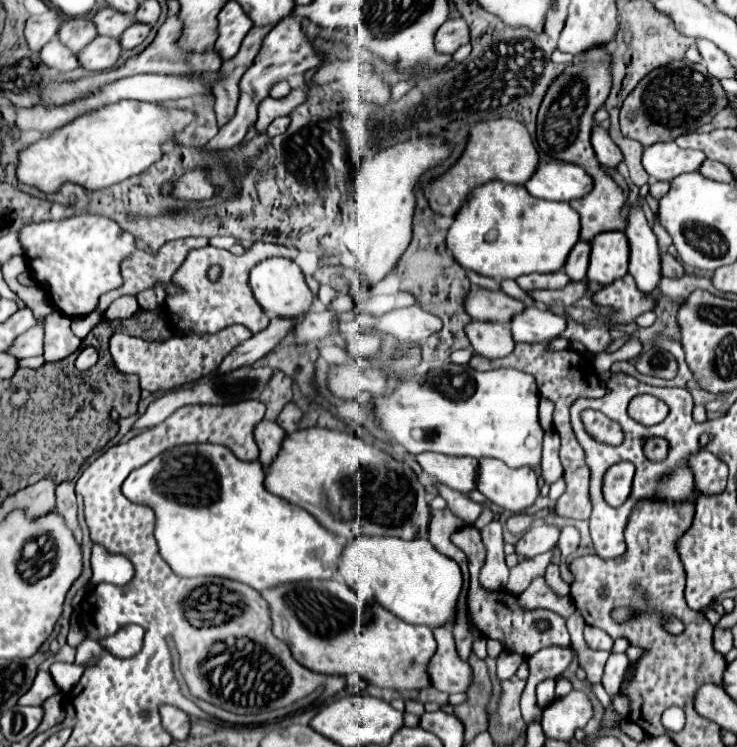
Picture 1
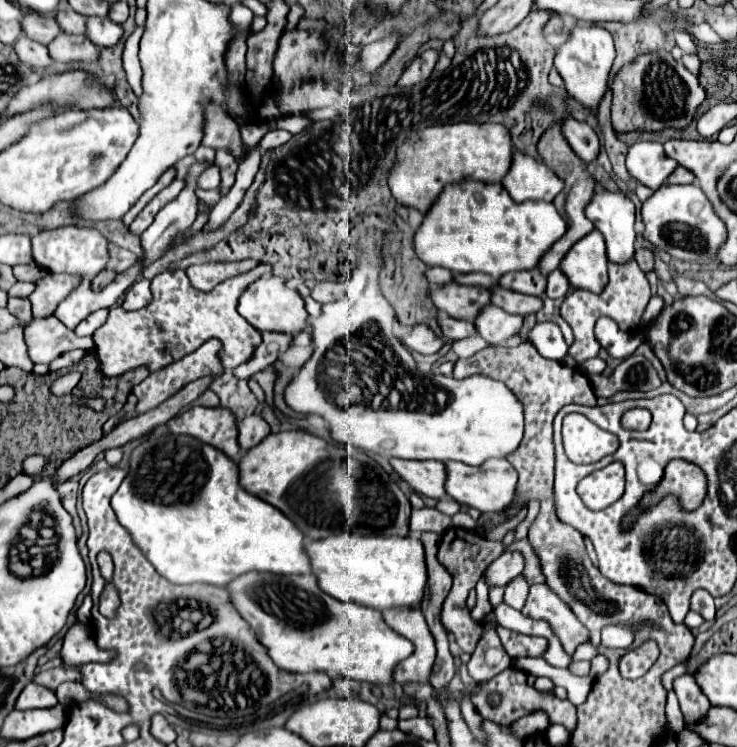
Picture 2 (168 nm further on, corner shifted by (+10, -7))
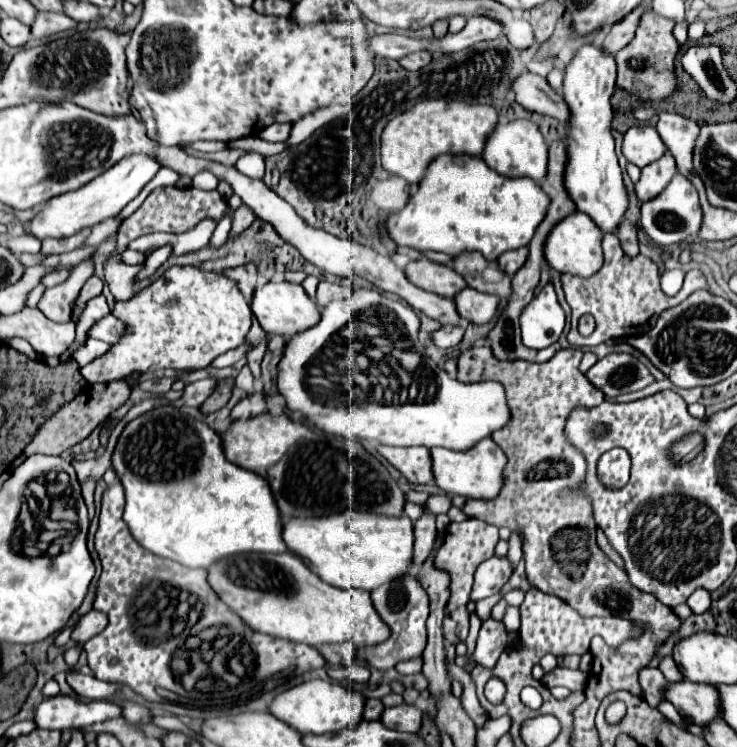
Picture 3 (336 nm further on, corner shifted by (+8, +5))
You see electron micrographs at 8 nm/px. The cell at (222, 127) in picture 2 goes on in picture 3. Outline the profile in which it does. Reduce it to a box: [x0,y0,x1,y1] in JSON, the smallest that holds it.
[236,152,264,180]

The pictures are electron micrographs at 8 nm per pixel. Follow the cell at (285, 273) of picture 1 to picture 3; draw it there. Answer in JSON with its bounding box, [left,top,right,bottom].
[250,282,320,338]

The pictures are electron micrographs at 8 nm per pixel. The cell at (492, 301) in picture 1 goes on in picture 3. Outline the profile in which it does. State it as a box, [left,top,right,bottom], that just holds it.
[404,258,466,298]

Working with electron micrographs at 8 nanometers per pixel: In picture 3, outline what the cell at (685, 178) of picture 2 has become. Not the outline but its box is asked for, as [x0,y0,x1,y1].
[634,152,678,202]

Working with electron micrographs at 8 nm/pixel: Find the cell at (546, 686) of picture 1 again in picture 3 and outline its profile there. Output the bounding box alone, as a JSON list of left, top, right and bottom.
[542,666,588,692]

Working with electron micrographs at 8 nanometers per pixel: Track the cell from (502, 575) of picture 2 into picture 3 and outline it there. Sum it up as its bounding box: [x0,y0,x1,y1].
[470,556,512,602]

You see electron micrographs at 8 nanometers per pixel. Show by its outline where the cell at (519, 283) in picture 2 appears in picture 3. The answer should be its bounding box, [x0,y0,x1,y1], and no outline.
[498,248,528,276]

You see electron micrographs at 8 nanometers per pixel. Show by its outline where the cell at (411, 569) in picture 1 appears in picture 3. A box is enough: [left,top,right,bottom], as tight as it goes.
[284,512,414,590]

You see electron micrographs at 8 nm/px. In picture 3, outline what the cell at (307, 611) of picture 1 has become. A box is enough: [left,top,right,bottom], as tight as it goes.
[208,552,390,646]

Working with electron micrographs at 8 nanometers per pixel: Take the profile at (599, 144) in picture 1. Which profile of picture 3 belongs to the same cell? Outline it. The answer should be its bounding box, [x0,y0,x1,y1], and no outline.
[512,72,570,122]

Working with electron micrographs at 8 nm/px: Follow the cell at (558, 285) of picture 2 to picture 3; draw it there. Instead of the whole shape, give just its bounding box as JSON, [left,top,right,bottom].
[520,284,564,348]

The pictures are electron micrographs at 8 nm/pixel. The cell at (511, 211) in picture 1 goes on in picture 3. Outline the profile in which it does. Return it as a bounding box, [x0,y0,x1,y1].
[384,154,548,260]

